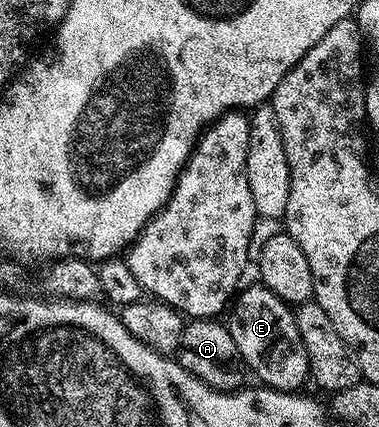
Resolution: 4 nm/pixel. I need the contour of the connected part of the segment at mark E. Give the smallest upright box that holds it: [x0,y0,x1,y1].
[227,284,309,391]

